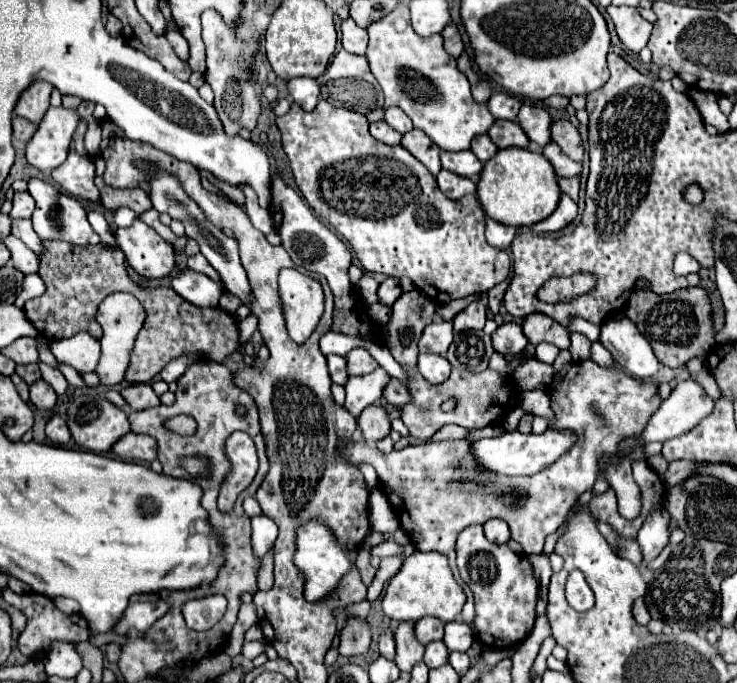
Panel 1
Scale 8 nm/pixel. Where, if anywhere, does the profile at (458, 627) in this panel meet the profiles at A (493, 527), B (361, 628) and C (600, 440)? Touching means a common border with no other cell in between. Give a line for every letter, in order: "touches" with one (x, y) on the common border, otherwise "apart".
A: apart
B: apart
C: touches (465, 622)

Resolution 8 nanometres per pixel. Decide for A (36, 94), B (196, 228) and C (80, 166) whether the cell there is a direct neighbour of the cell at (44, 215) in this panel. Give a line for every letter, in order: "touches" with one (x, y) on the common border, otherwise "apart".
A: apart
B: apart
C: touches (64, 191)

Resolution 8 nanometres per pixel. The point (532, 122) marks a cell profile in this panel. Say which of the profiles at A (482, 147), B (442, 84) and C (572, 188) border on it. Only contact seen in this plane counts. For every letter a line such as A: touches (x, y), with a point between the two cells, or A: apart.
A: apart
B: apart
C: apart

